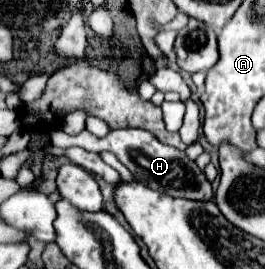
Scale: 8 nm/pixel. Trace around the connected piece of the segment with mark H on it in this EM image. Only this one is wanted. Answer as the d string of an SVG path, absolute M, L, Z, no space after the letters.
M121 128L121 130L111 130L105 138L95 138L93 134L89 134L87 130L83 130L77 136L69 136L63 130L53 130L49 134L49 142L55 148L71 148L71 146L81 146L89 152L113 152L131 172L139 182L145 182L149 188L165 192L173 198L187 198L187 200L213 200L213 190L211 184L207 182L205 174L197 168L195 162L189 162L189 158L185 158L185 152L173 148L173 146L165 146L161 144L153 134L149 134L147 130L139 130L139 128Z

